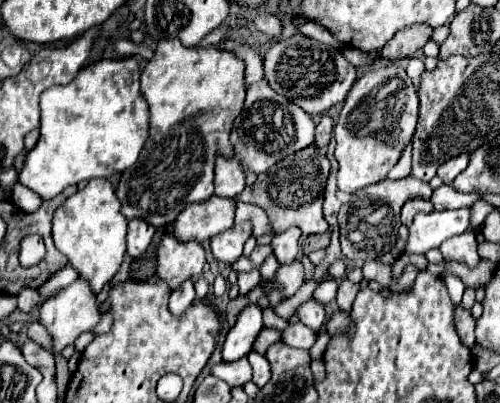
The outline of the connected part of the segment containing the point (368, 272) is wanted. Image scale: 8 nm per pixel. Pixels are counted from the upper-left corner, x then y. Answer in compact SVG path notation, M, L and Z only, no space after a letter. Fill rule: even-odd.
M376 262L376 264L364 264L362 266L362 276L364 276L364 280L376 280L382 286L388 286L392 282L390 270L392 270L390 266L380 264L380 262Z

